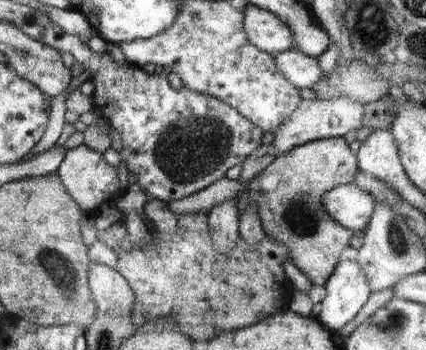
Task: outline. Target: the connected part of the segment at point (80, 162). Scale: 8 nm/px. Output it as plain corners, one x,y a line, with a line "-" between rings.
81,144
66,150
64,159
57,169
57,174
67,192
88,217
97,217
103,203
107,203
109,199
116,203
116,198
121,193
117,192
119,191
118,170
108,164
101,154

